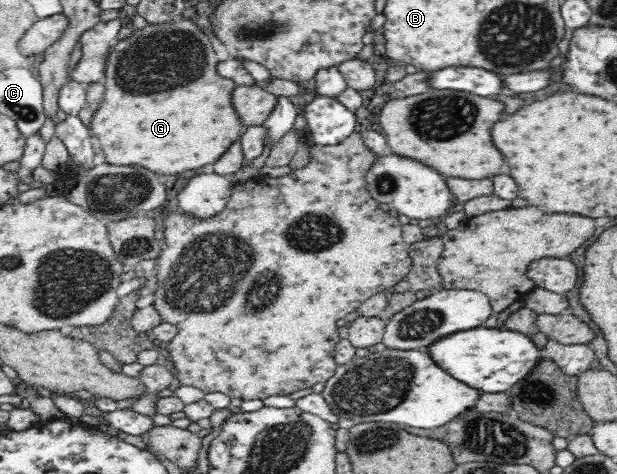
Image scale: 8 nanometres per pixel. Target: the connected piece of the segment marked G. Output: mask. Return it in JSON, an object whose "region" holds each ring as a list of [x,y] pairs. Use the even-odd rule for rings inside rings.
{"region":[[[185,16],[183,19],[175,19],[169,24],[148,24],[144,29],[131,28],[131,34],[126,39],[120,39],[110,49],[105,62],[104,101],[102,101],[100,109],[97,109],[93,117],[87,122],[90,135],[96,137],[100,143],[100,151],[104,155],[105,162],[115,166],[138,165],[138,167],[144,167],[144,169],[150,169],[150,171],[162,173],[162,175],[179,175],[185,171],[192,171],[192,169],[210,165],[210,163],[215,164],[222,154],[226,154],[227,150],[241,139],[245,131],[245,126],[240,122],[240,118],[238,118],[238,114],[236,114],[236,110],[232,106],[232,91],[234,91],[236,85],[232,80],[222,77],[216,72],[217,63],[218,57],[216,57],[210,39],[206,34],[202,33],[196,22],[192,21],[189,16]],[[146,79],[154,87],[156,93],[146,93]]]}

